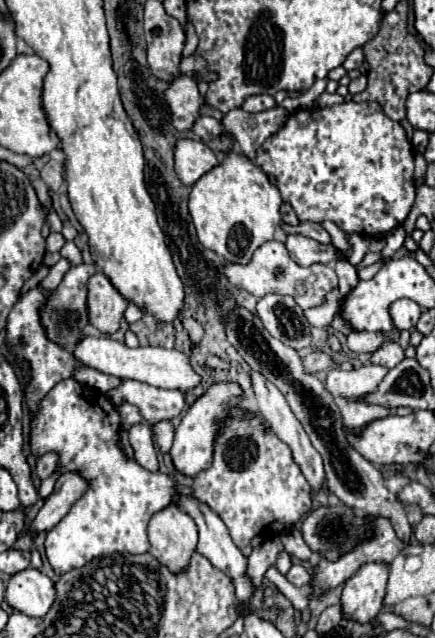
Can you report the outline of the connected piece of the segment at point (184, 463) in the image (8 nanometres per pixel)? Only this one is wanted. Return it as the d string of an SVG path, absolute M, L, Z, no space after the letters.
M214 384L184 416L180 426L176 428L176 436L174 436L174 446L170 450L172 462L176 466L176 470L184 476L194 478L196 474L200 474L202 470L206 470L212 464L212 440L216 436L218 430L218 420L224 418L226 414L232 416L240 416L244 414L240 406L230 406L228 402L238 400L242 394L242 390L236 384Z

